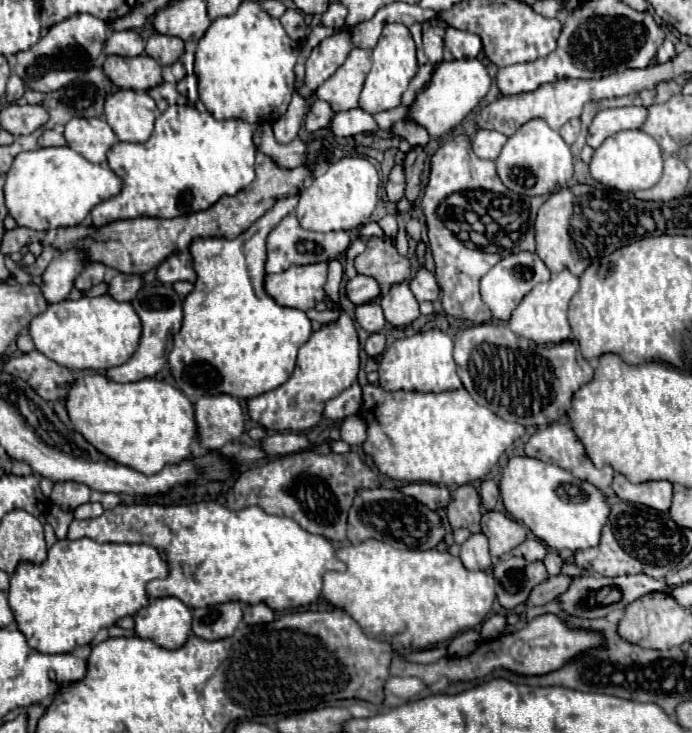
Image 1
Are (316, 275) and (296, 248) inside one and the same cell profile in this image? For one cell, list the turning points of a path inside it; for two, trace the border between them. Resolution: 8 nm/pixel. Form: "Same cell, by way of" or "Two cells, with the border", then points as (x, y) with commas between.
Two cells, with the border (267, 274), (283, 273), (284, 271), (287, 271), (292, 265), (313, 265), (320, 263), (328, 264)

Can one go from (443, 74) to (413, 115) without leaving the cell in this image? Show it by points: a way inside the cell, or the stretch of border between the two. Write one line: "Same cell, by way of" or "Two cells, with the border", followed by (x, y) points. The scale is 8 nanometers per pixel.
Same cell, by way of (450, 90)

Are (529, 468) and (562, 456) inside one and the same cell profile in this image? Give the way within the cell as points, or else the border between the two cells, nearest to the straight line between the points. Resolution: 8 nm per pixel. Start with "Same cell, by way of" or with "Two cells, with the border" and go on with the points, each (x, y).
Two cells, with the border (523, 454), (534, 459), (540, 459), (540, 461), (554, 463), (554, 465), (570, 471), (578, 479), (592, 483)

